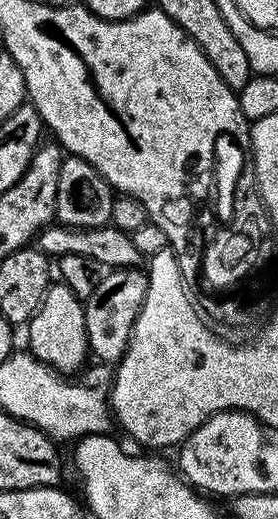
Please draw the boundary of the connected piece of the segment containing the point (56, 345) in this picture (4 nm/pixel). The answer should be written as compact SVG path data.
M61 281L52 282L37 313L25 327L28 343L26 346L30 354L60 373L75 373L71 371L77 370L86 359L89 359L84 306L84 300L78 299L73 289L69 289L69 285Z

